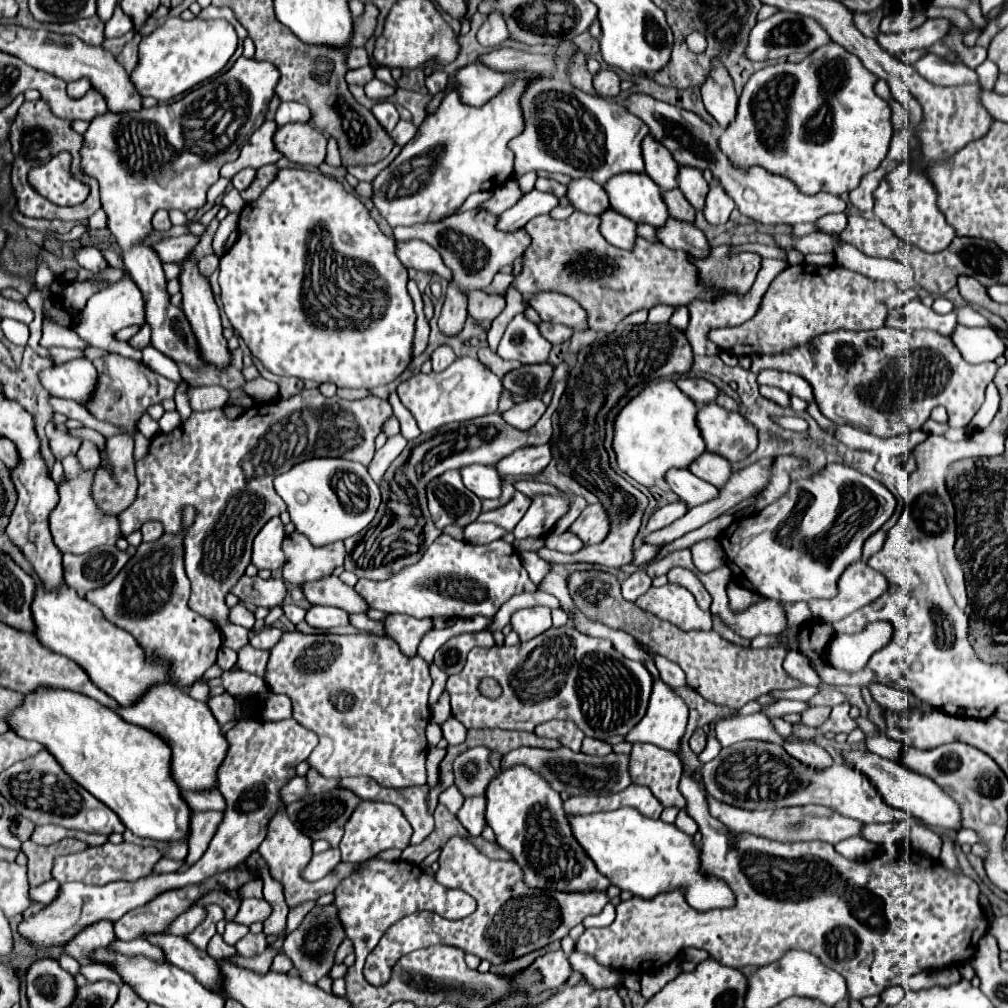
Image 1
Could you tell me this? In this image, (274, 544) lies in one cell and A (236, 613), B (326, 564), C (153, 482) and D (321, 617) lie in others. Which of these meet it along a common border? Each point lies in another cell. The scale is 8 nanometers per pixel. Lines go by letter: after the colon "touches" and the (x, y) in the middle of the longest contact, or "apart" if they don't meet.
A: apart
B: touches (283, 552)
C: touches (257, 533)
D: apart

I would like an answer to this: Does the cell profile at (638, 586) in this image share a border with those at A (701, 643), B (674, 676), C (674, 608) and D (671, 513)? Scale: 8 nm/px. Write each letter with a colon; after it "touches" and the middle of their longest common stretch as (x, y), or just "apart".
A: touches (623, 596)
B: apart
C: touches (643, 593)
D: apart

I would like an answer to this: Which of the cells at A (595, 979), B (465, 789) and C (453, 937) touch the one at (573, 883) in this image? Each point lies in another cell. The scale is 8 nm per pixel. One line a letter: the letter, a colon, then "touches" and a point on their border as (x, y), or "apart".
A: apart
B: touches (489, 783)
C: touches (551, 890)

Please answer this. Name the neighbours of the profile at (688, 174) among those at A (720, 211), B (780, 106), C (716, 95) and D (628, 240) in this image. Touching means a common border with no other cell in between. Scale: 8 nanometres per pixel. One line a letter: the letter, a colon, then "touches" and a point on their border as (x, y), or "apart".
A: touches (705, 198)
B: apart
C: apart
D: apart

